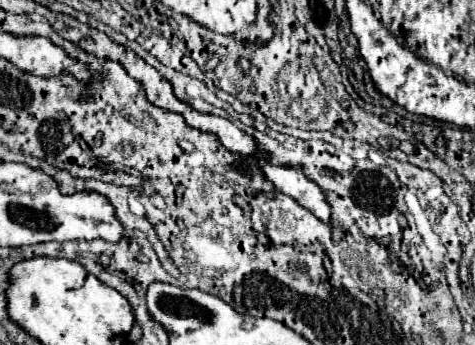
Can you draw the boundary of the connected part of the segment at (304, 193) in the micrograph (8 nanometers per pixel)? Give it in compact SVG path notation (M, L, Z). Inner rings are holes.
M261 153L259 157L259 165L265 173L265 177L269 181L273 181L273 185L293 197L299 205L307 207L315 217L319 217L321 221L329 221L329 213L331 213L331 207L329 203L325 201L325 195L323 191L313 183L309 181L299 167L273 167L269 163L269 155L267 153Z

